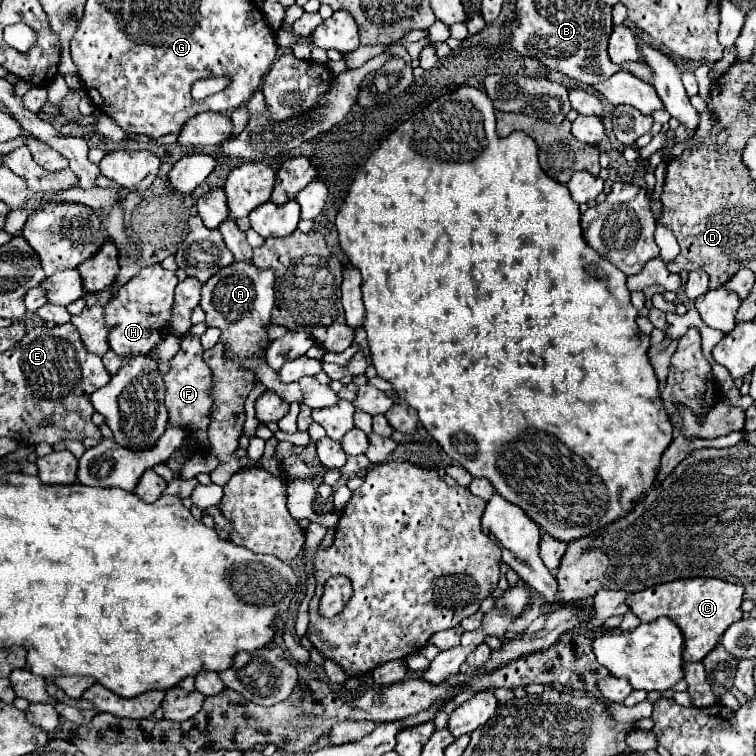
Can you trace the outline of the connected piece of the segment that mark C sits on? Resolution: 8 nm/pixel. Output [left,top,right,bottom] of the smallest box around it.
[627,578,743,662]

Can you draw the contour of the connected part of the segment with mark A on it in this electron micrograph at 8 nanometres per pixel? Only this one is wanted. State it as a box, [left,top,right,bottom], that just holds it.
[199,262,303,404]

